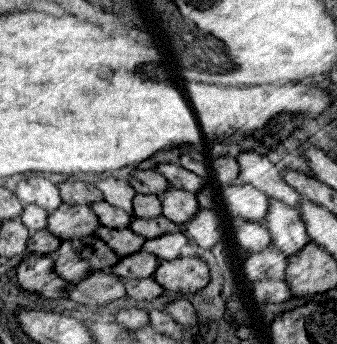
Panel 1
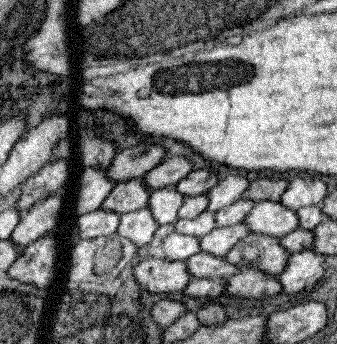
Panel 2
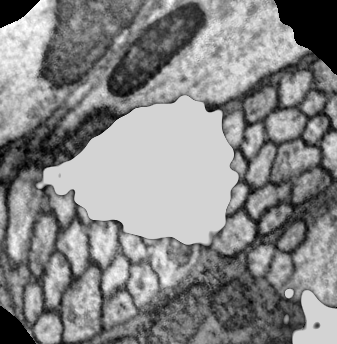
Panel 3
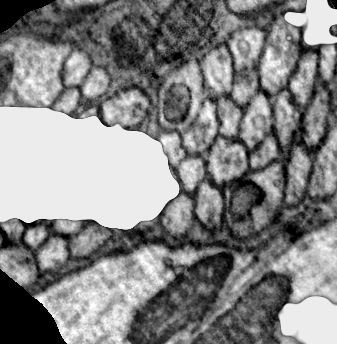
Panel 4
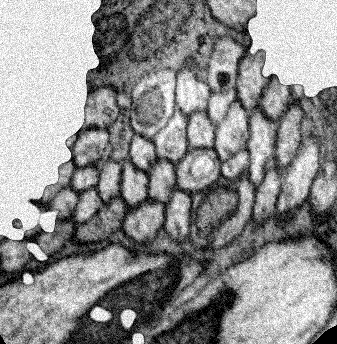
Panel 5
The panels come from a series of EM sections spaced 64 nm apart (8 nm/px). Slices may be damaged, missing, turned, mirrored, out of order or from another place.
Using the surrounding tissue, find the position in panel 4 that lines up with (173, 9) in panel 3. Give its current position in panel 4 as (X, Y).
(173, 330)

